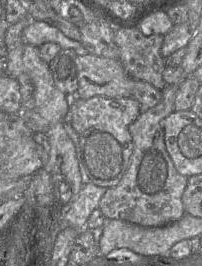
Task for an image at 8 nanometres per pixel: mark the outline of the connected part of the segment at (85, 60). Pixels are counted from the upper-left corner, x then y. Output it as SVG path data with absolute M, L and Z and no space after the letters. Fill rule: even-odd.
M81 54L76 58L76 70L78 77L76 96L81 99L94 96L132 97L135 80L126 73L119 60Z

